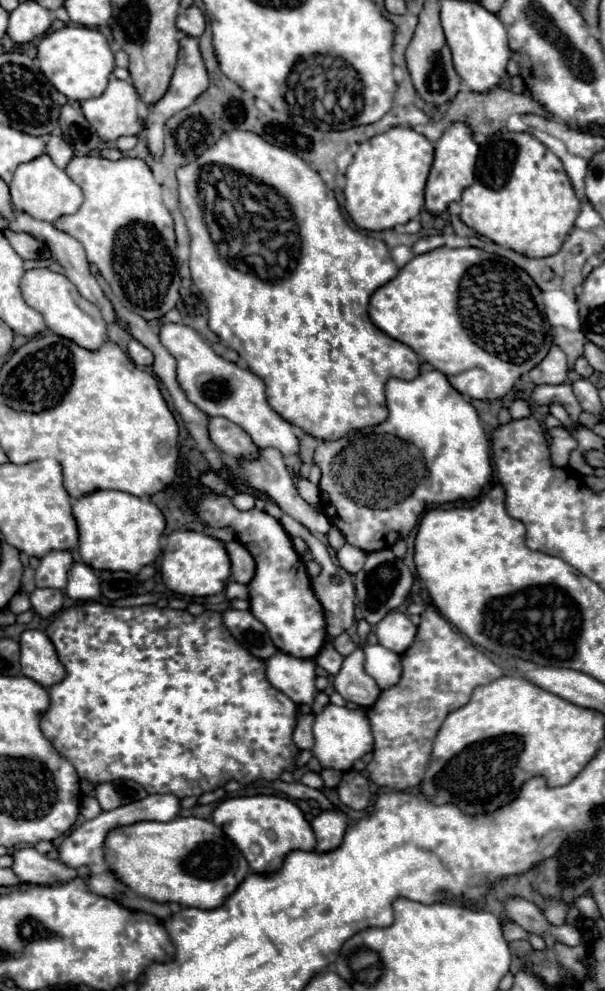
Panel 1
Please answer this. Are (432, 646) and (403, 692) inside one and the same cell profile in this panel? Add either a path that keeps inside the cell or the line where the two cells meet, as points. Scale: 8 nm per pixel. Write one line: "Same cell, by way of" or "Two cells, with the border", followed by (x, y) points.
Same cell, by way of (445, 665), (429, 674), (431, 684)

